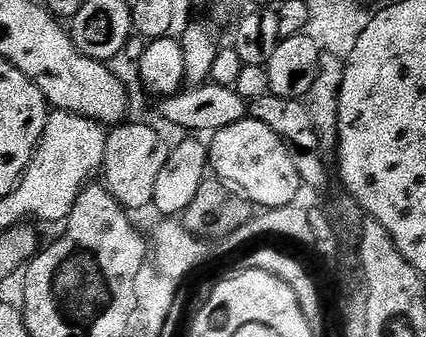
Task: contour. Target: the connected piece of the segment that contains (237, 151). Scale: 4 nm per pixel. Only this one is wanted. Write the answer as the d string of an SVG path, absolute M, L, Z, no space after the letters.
M241 119L236 125L228 125L228 129L213 132L211 139L214 140L208 143L209 170L223 183L241 192L255 208L284 207L298 199L303 181L296 173L296 165L292 165L292 157L288 157L288 149L264 121Z

